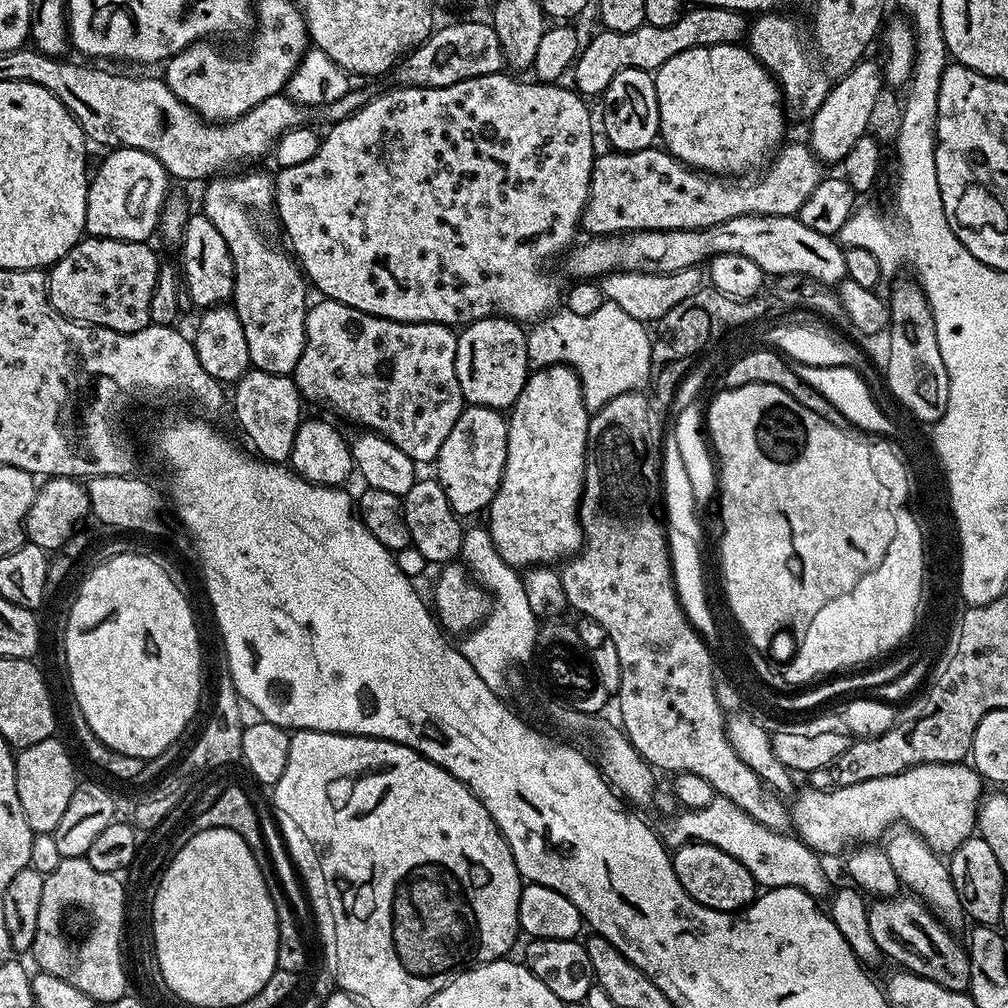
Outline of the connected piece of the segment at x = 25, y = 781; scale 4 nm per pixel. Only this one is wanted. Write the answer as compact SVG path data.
M59 738L43 740L19 749L15 757L18 798L22 802L22 814L26 814L26 822L30 822L30 830L33 834L55 832L78 783L76 764L67 746Z

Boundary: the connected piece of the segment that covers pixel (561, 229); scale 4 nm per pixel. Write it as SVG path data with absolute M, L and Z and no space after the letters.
M499 72L482 78L466 78L462 82L454 82L454 86L441 88L389 87L389 92L373 95L366 106L350 118L335 121L329 127L332 129L323 133L314 158L306 158L306 162L298 162L298 166L280 168L274 176L274 212L280 215L280 224L292 243L291 251L307 283L315 291L317 288L321 297L340 300L354 310L362 310L378 318L407 324L463 326L487 316L535 322L557 311L562 304L562 288L560 292L560 280L547 268L547 264L556 255L567 253L577 239L576 232L588 201L592 161L598 152L592 149L589 101L571 87L563 88L560 82L531 83Z

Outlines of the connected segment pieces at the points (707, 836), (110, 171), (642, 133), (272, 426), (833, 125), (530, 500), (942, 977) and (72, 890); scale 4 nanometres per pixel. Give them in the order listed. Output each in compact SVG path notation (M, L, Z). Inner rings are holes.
M717 796L708 806L677 813L665 822L664 832L662 828L662 839L669 849L675 850L693 842L718 846L718 850L726 850L730 858L738 858L761 889L797 888L817 898L829 895L828 876L820 865L821 857L799 836L775 832L754 822L742 806L734 806L734 802L724 796Z
M113 148L88 181L85 233L126 242L148 242L160 222L160 207L170 195L168 171L146 150Z
M620 70L602 93L602 128L615 151L637 152L651 147L659 137L657 90L653 73L644 70Z
M252 368L237 380L234 389L236 393L233 396L231 393L230 408L236 411L236 420L240 423L240 428L252 443L251 451L260 459L274 464L291 461L294 434L298 434L298 426L302 419L302 397L296 389L295 379L292 376L279 376Z
M865 58L854 65L837 84L826 94L826 102L818 106L818 110L810 117L812 129L806 137L812 153L825 165L839 165L850 154L854 142L869 131L868 123L872 120L872 111L880 100L882 89L882 68L871 58Z
M552 364L549 368L536 368L531 373L522 386L522 394L512 403L512 407L506 416L508 422L508 437L506 438L506 466L502 470L502 482L494 494L494 498L489 502L486 509L486 527L490 538L494 538L494 546L498 554L512 568L517 570L527 570L537 565L551 565L554 561L567 561L576 555L584 546L584 528L580 525L580 495L584 492L584 463L588 457L588 421L590 419L590 410L584 405L582 398L582 386L580 379L576 376L576 371L568 368L565 364Z
M897 894L887 898L876 898L867 905L870 932L874 936L881 954L888 960L892 959L896 966L905 972L913 972L930 982L938 982L938 986L946 986L946 990L968 992L970 982L970 966L968 950L963 943L959 944L957 937L949 932L929 908L911 894Z
M70 856L60 861L52 873L44 876L42 900L39 903L37 933L31 949L36 955L36 968L42 972L54 974L54 978L63 978L70 986L78 986L90 994L94 1002L101 1000L106 1006L115 1000L121 1000L129 991L128 976L124 973L124 956L120 953L120 939L124 936L126 923L123 918L123 906L126 901L124 884L119 875L94 870L87 858Z

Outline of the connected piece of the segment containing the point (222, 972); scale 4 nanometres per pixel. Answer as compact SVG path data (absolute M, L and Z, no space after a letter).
M203 833L196 841L189 842L183 854L176 856L176 864L169 866L168 876L162 882L160 893L160 901L156 907L156 933L160 939L160 960L155 967L168 976L168 984L176 987L174 997L184 999L188 1004L239 1006L244 999L258 994L258 990L266 986L269 975L277 971L274 898L270 898L270 893L264 892L264 880L256 880L256 864L248 864L248 848L242 847L238 838L234 838L232 833Z

